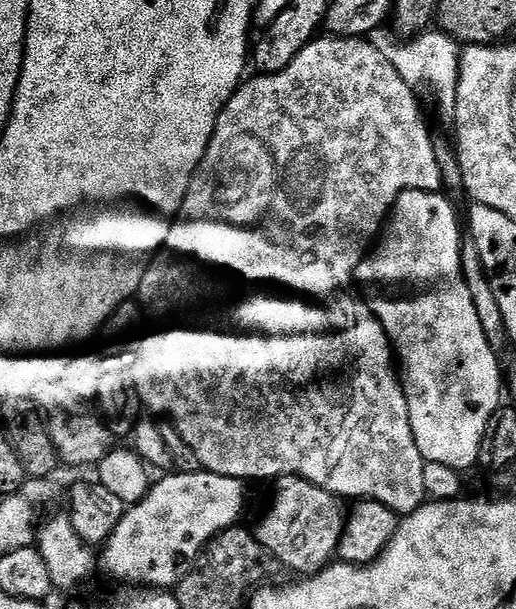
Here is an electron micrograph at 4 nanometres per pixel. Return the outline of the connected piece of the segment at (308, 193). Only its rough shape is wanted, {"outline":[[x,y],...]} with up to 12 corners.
{"outline":[[317,36],[224,105],[134,374],[211,474],[426,501],[354,289],[444,186]]}

